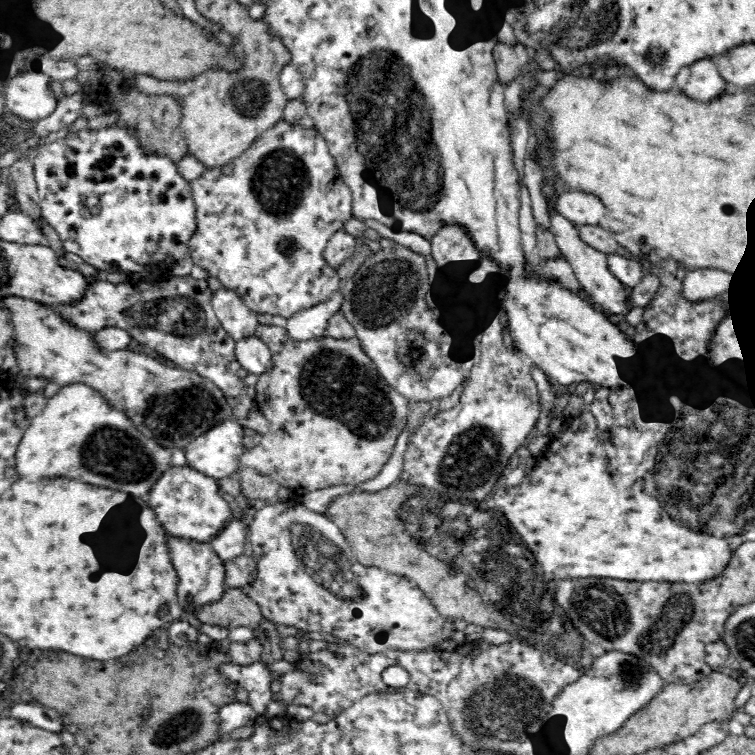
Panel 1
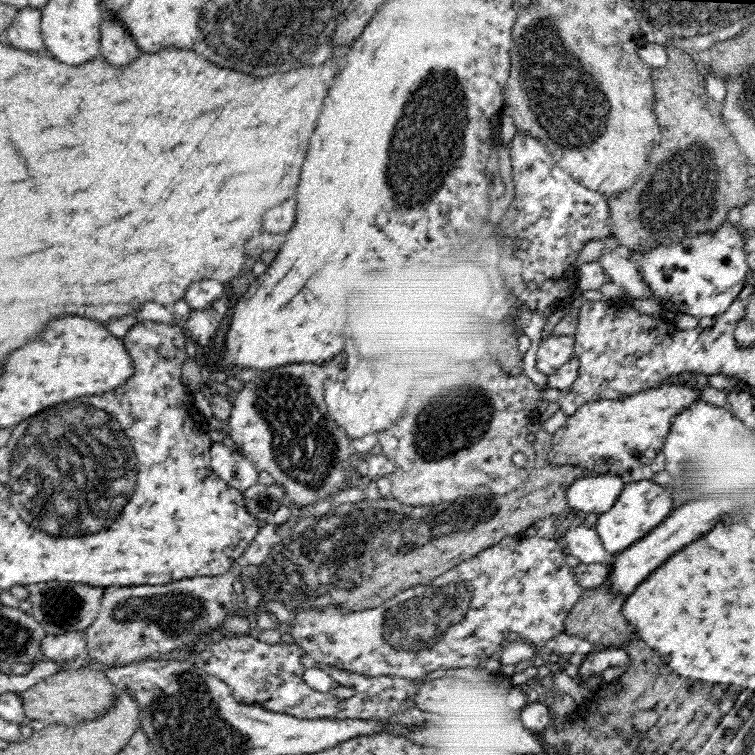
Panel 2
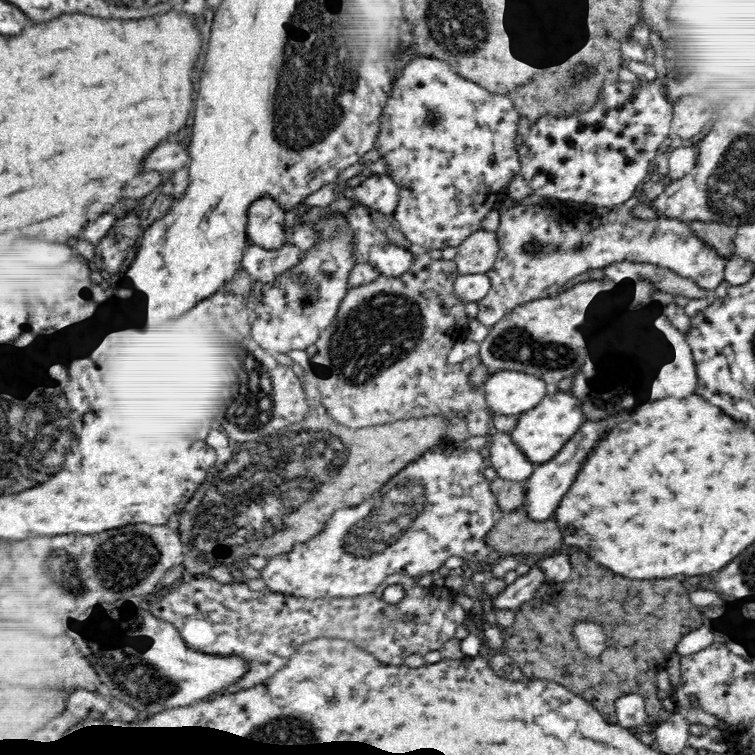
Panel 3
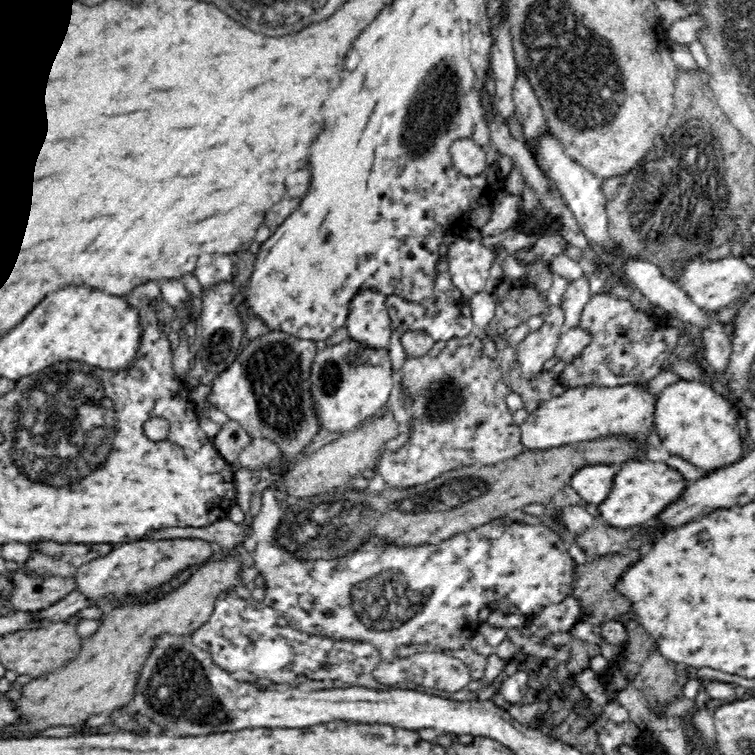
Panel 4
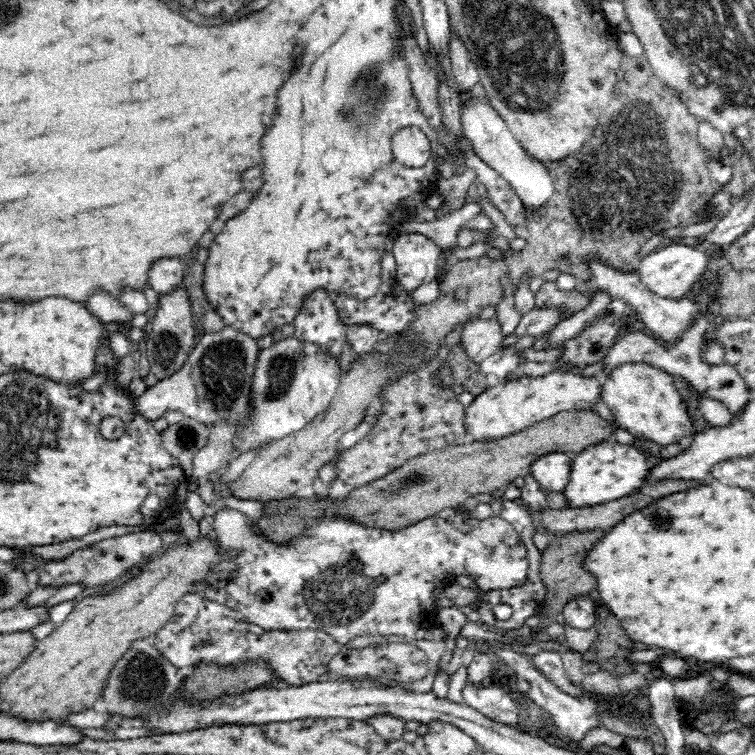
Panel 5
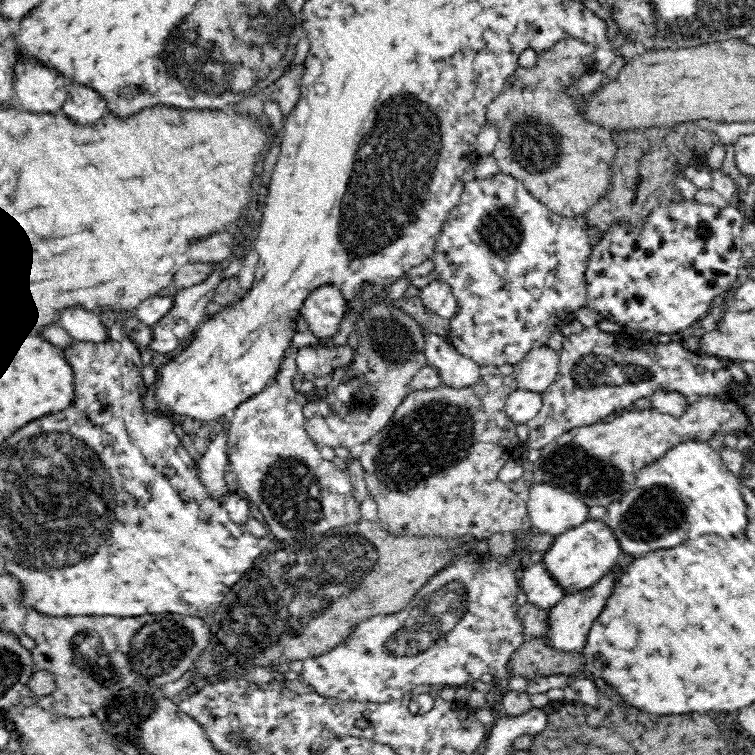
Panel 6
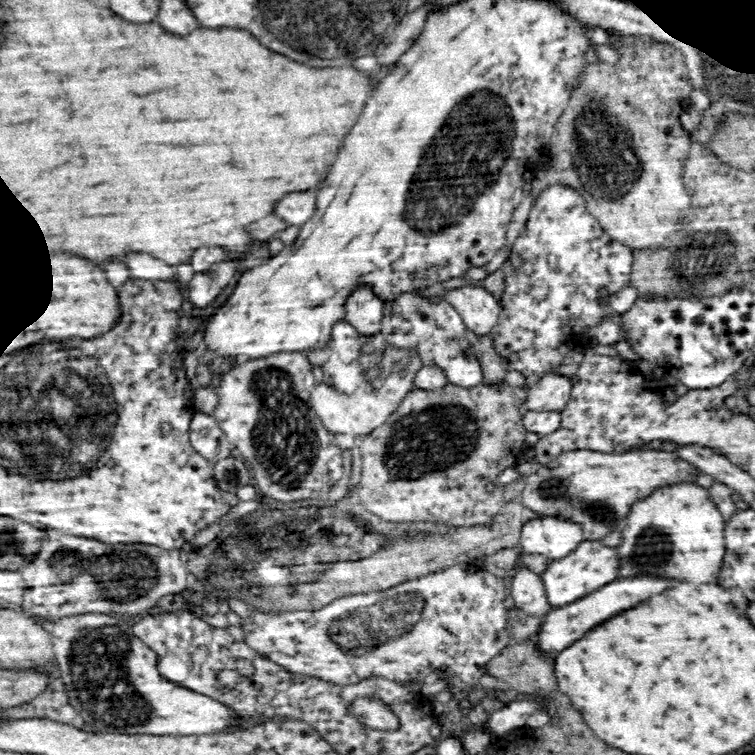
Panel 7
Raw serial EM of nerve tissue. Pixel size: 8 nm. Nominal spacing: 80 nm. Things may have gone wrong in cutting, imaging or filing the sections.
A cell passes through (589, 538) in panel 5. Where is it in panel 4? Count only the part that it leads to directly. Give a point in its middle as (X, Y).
(596, 587)

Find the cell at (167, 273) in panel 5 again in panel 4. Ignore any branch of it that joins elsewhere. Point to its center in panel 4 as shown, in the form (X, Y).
(213, 269)

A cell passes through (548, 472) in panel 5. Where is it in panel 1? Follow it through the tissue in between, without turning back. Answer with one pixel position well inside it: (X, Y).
(217, 454)

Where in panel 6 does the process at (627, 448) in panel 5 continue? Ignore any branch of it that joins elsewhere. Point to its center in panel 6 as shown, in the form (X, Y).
(579, 559)

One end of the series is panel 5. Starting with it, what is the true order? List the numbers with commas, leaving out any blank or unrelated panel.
5, 4, 2, 7, 3, 6, 1

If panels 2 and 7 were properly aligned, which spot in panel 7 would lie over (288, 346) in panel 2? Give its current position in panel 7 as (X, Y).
(284, 335)

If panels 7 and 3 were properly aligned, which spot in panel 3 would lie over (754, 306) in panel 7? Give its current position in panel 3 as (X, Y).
(642, 113)

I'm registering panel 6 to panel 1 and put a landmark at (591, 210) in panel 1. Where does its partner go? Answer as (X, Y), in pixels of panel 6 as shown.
(189, 247)

